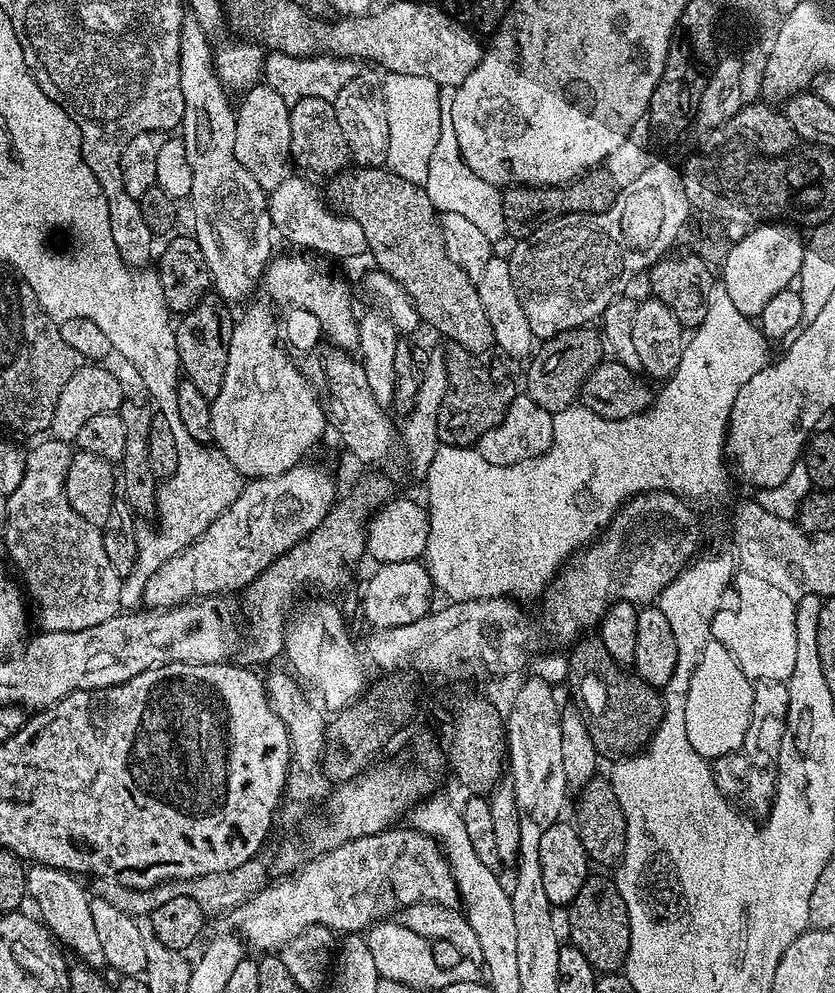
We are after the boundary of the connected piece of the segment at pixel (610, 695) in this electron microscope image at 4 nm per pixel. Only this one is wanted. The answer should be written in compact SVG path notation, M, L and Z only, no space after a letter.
M581 635L571 648L572 653L566 656L566 684L572 687L572 696L577 700L573 701L590 730L590 738L594 738L597 753L601 757L623 758L641 751L656 733L656 727L665 720L663 695L642 677L625 670L610 658L610 650L606 650L599 635Z

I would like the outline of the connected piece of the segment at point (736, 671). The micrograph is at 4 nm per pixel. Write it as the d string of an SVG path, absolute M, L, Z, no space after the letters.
M707 644L698 654L698 662L693 667L688 683L683 713L678 717L685 743L692 746L696 754L702 754L704 760L734 748L740 742L742 734L746 734L750 728L748 708L748 670L742 666L738 654L734 654L730 646Z

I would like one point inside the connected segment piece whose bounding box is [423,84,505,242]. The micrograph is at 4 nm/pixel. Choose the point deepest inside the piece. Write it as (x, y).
(452, 187)

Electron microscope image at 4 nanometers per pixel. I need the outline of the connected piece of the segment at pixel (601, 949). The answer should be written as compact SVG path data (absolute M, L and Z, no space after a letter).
M596 874L589 875L587 882L578 890L578 898L567 905L568 936L571 947L582 950L586 962L598 974L616 974L623 969L630 950L630 918L626 902L611 879L603 880Z

